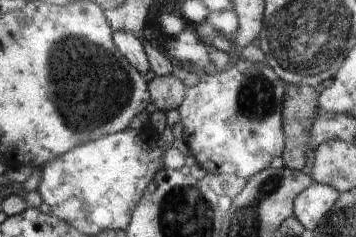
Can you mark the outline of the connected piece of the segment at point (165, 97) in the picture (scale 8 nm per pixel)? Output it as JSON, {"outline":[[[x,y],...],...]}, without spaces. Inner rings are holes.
{"outline":[[[171,73],[155,77],[150,82],[150,90],[156,106],[167,113],[169,110],[177,110],[183,106],[189,88],[183,84],[181,78]]]}

